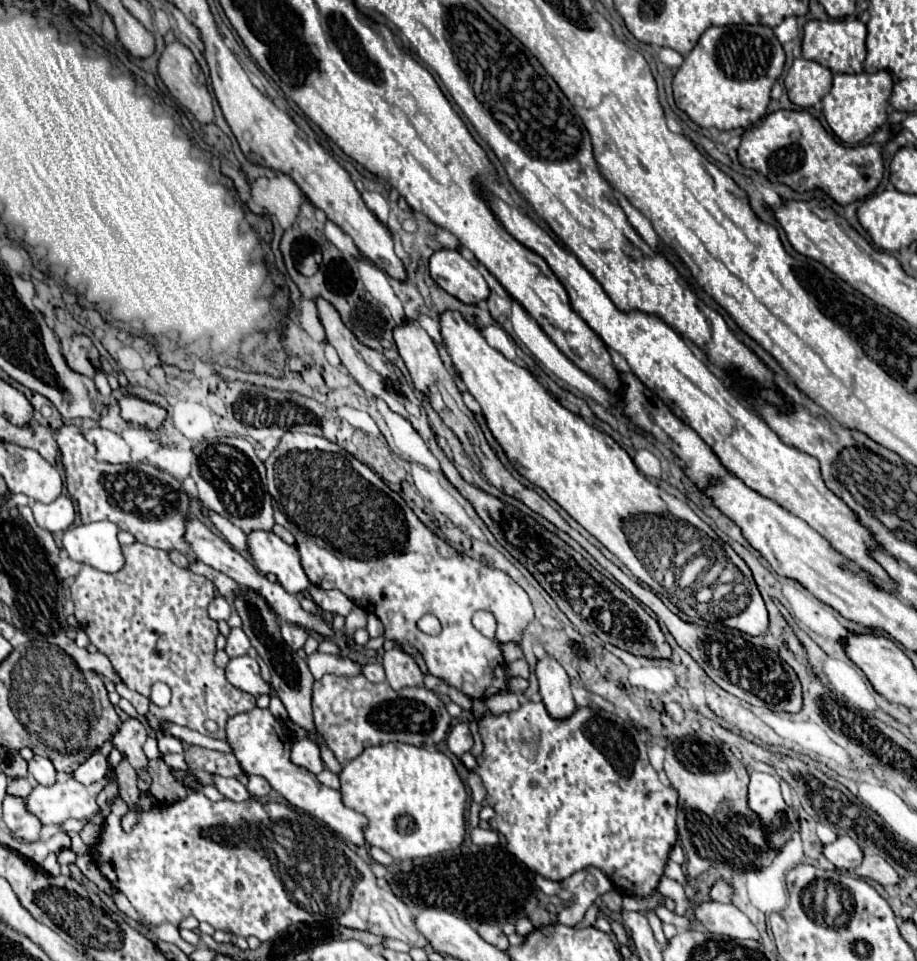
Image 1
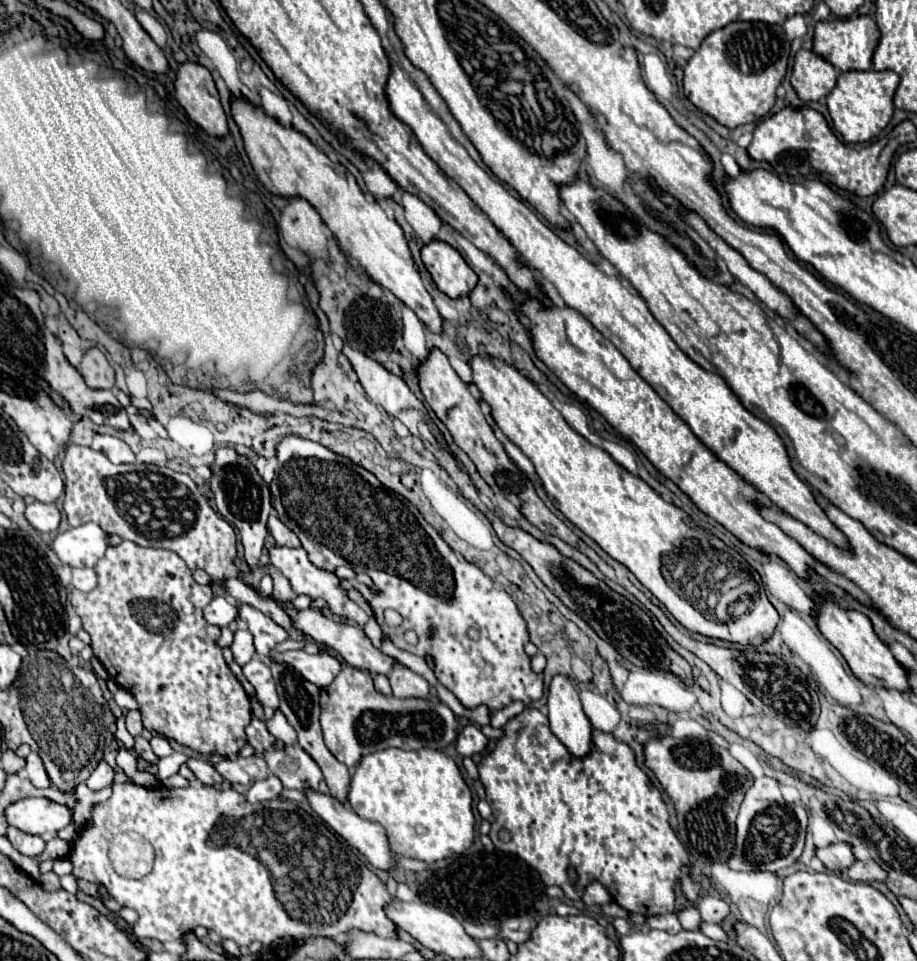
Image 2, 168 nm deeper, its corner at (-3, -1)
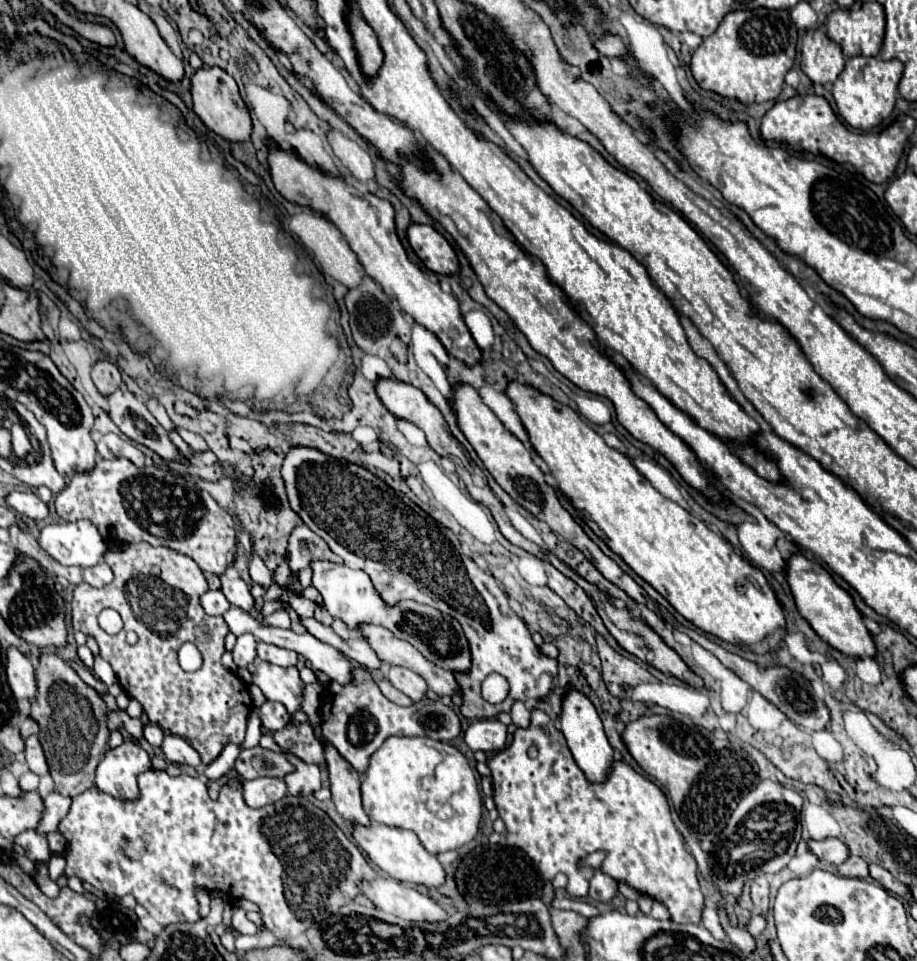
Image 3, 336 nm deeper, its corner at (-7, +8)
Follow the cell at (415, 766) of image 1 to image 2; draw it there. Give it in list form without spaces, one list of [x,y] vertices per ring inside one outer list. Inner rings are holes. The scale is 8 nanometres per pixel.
[[[383,749],[363,757],[347,801],[359,817],[385,827],[393,851],[401,857],[435,863],[463,853],[473,843],[471,791],[457,763],[437,749]]]

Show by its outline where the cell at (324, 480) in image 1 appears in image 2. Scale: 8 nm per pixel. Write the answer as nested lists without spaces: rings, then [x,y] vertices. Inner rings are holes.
[[[287,435],[277,447],[277,455],[293,457],[275,469],[271,483],[273,507],[275,503],[279,505],[283,521],[297,519],[297,523],[309,527],[309,535],[301,531],[299,541],[313,565],[327,571],[344,565],[373,579],[383,591],[381,595],[373,595],[369,587],[359,581],[349,579],[343,581],[343,585],[345,589],[357,587],[361,591],[383,635],[399,649],[419,657],[425,653],[433,655],[439,683],[445,685],[465,709],[487,705],[489,713],[495,713],[511,701],[529,705],[541,699],[543,673],[533,673],[523,649],[529,641],[529,633],[515,601],[503,589],[497,589],[479,567],[459,561],[439,531],[423,519],[415,505],[383,487],[367,469],[315,441]],[[341,555],[345,555],[345,559]],[[387,607],[403,617],[397,629],[383,621]],[[429,627],[433,627],[433,635],[429,635]],[[469,627],[479,629],[479,641],[467,637]],[[405,631],[417,633],[417,647],[405,641]]]

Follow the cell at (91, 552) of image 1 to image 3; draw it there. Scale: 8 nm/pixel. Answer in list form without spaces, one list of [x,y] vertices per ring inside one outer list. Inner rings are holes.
[[[91,520],[49,524],[39,532],[41,548],[65,566],[95,566],[105,550],[107,542],[93,526]]]

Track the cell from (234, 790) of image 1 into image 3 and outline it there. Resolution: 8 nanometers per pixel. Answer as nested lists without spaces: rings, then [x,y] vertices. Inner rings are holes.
[[[167,734],[165,740],[163,740],[163,746],[161,746],[165,758],[169,762],[175,762],[175,764],[189,764],[193,768],[201,766],[201,758],[199,758],[199,752],[181,736],[173,736],[173,734]]]

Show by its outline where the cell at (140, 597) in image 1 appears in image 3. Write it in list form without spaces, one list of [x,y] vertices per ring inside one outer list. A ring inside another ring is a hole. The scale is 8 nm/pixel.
[[[147,542],[129,544],[125,550],[107,550],[103,558],[105,558],[105,562],[111,566],[115,578],[113,578],[111,584],[107,584],[107,586],[103,586],[103,588],[93,588],[93,586],[87,586],[87,584],[77,584],[77,586],[75,586],[75,590],[73,590],[73,628],[75,628],[75,630],[81,630],[83,634],[93,634],[93,636],[97,638],[97,644],[99,644],[99,648],[101,648],[101,656],[113,666],[113,670],[115,670],[115,674],[117,674],[121,686],[125,688],[125,692],[143,706],[143,712],[147,714],[149,722],[151,722],[151,724],[157,724],[159,728],[163,728],[163,730],[169,732],[169,734],[177,734],[177,736],[189,740],[191,746],[201,754],[203,764],[213,762],[213,760],[221,754],[221,750],[223,750],[225,744],[229,744],[229,742],[233,742],[233,744],[243,744],[243,740],[245,740],[245,730],[247,730],[247,718],[249,718],[249,714],[251,714],[251,694],[249,694],[247,684],[241,682],[241,678],[239,678],[237,674],[233,674],[231,670],[227,670],[227,668],[221,664],[221,656],[223,656],[223,652],[225,652],[223,640],[225,640],[225,634],[229,632],[229,628],[227,628],[227,622],[225,622],[221,616],[207,616],[205,610],[203,610],[201,604],[199,604],[199,596],[201,596],[203,592],[207,592],[209,588],[207,588],[207,580],[205,580],[201,568],[197,566],[197,562],[195,562],[193,558],[189,558],[189,556],[185,556],[185,554],[181,554],[181,552],[177,552],[177,550],[163,548],[163,546],[155,548],[155,546],[147,544]],[[103,608],[113,608],[113,610],[117,610],[117,612],[121,614],[121,618],[123,618],[123,622],[125,622],[121,634],[109,636],[107,632],[103,632],[103,630],[97,626],[97,614],[99,614]],[[129,630],[137,634],[137,642],[135,642],[135,644],[129,644],[129,642],[127,642],[127,632],[129,632]],[[185,642],[193,642],[193,644],[199,648],[199,652],[203,654],[203,666],[201,666],[201,670],[197,670],[197,672],[185,672],[185,670],[181,670],[181,666],[179,666],[179,662],[177,662],[177,650],[179,650],[181,644],[185,644]]]

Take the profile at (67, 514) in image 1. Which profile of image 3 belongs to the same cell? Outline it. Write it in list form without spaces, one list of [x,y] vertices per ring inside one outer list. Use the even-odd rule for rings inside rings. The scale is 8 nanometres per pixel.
[[[15,490],[11,492],[7,498],[7,504],[17,510],[19,514],[31,518],[31,520],[45,520],[49,516],[49,508],[47,504],[33,492],[23,492],[23,490]]]

